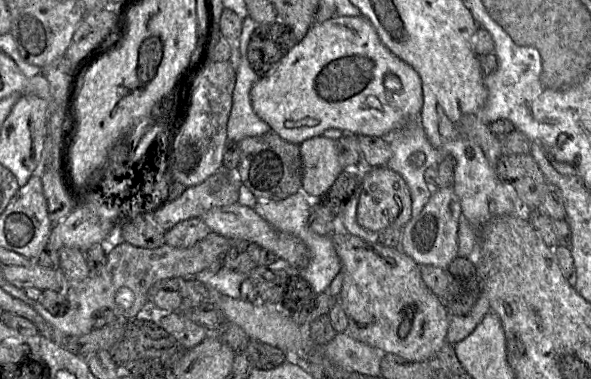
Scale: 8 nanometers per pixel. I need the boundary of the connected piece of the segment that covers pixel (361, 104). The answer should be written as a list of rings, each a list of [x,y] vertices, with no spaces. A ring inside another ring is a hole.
[[[342,16],[333,17],[322,23],[314,23],[307,35],[285,53],[277,62],[275,67],[255,82],[250,91],[250,99],[254,112],[265,121],[271,129],[284,140],[300,144],[303,141],[321,136],[326,129],[337,128],[345,133],[352,133],[357,136],[379,136],[383,137],[392,130],[403,127],[409,120],[419,119],[423,104],[422,82],[417,71],[408,63],[393,54],[379,39],[379,36],[370,23],[363,16]]]

